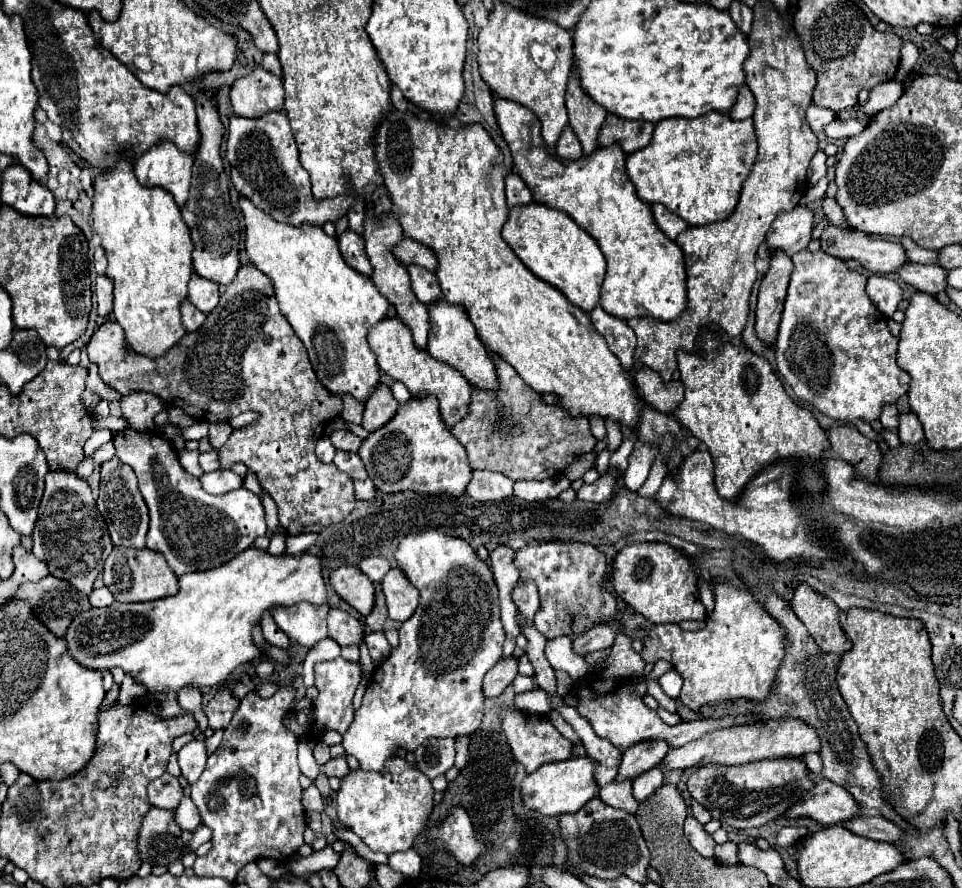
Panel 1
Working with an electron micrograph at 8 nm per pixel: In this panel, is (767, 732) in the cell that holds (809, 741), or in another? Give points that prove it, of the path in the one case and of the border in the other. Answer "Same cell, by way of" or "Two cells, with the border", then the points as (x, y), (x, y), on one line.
Same cell, by way of (807, 740)

